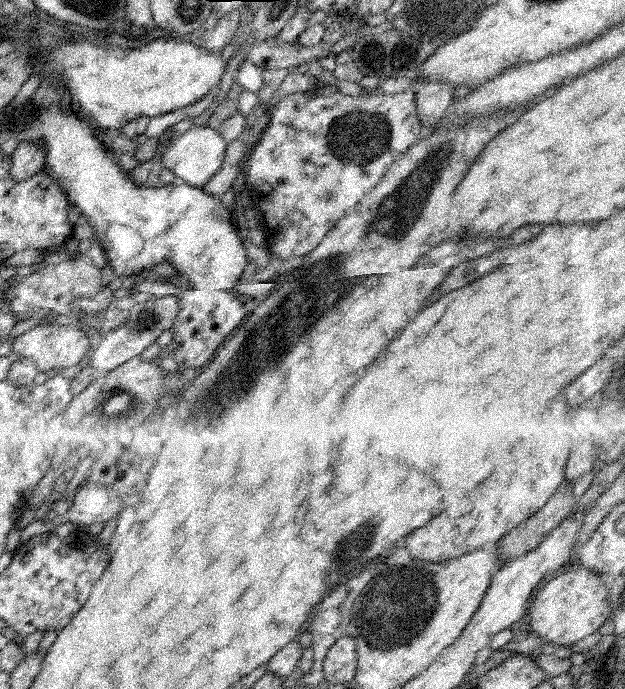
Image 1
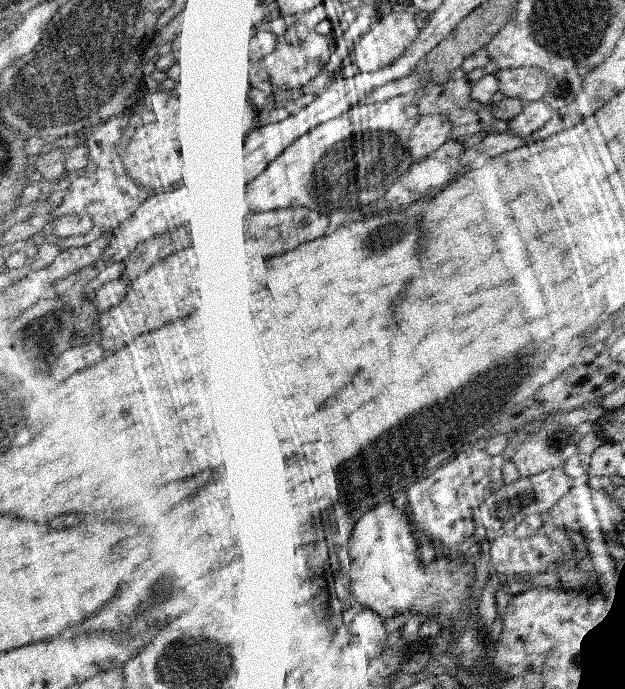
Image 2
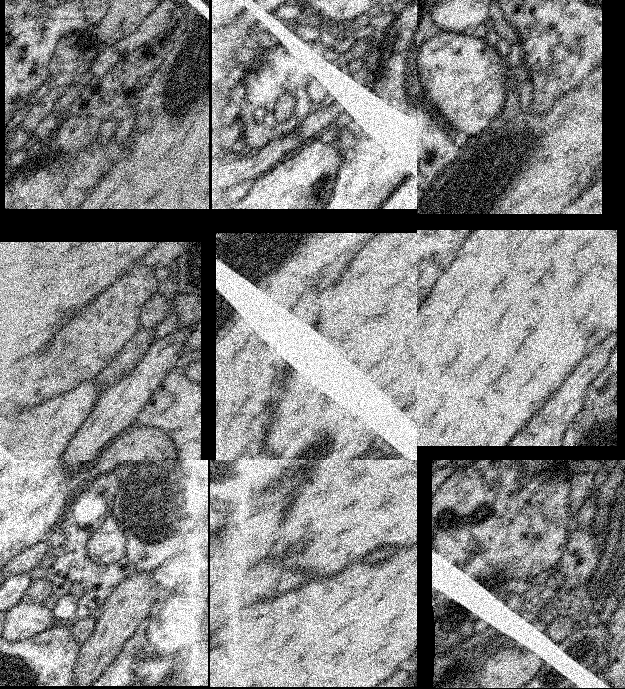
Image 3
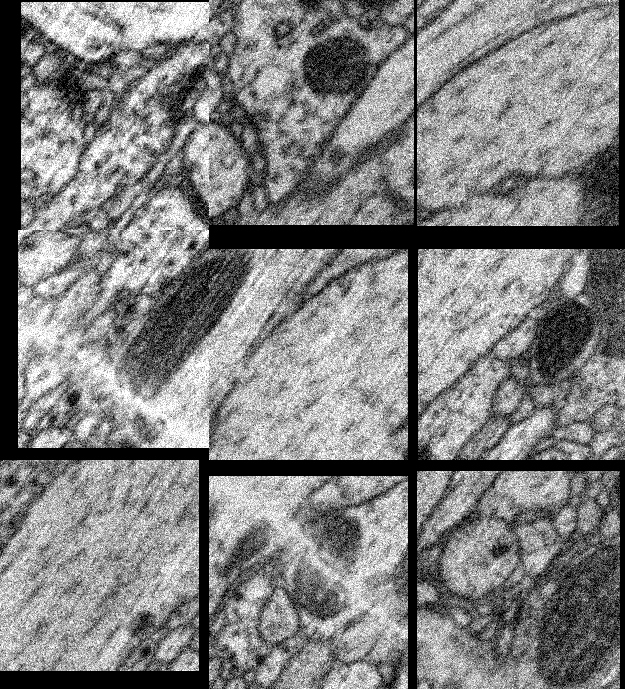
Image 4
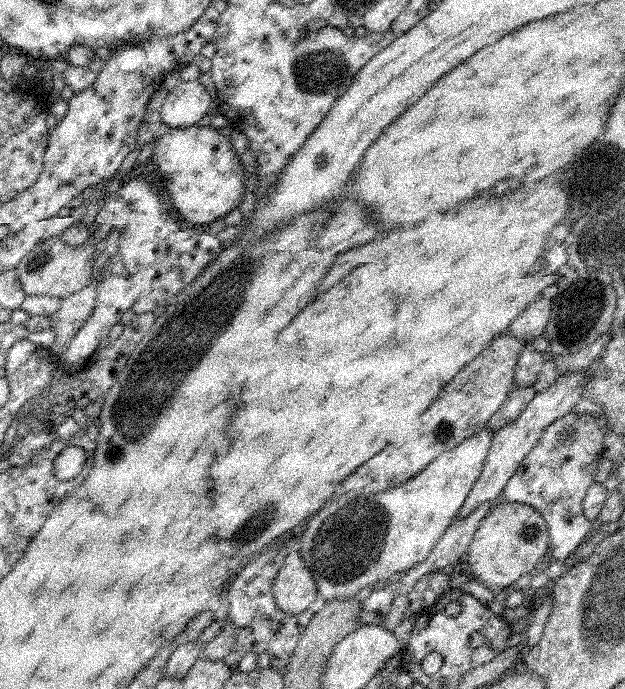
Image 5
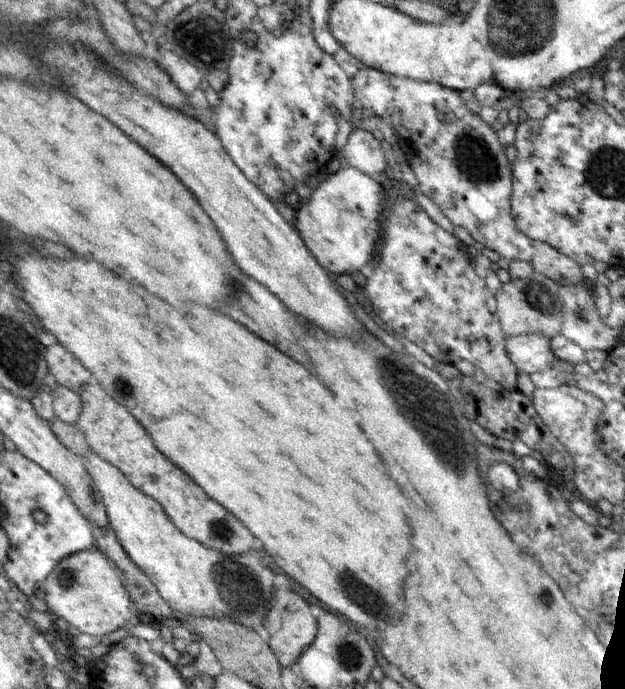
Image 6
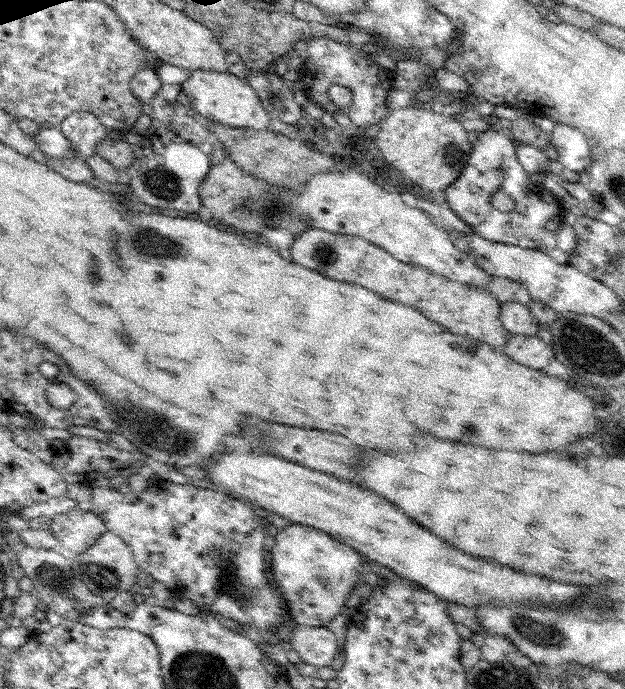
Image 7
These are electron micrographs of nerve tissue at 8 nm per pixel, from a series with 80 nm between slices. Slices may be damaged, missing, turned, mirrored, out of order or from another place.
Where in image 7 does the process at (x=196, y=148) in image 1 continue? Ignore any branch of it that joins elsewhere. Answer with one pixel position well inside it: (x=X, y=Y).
(x=317, y=645)

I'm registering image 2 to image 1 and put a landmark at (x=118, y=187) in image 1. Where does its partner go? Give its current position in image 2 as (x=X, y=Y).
(x=449, y=633)

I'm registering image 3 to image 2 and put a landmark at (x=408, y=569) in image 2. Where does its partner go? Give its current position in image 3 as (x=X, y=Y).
(x=424, y=83)

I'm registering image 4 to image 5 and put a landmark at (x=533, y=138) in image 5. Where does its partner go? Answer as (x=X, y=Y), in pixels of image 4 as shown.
(x=545, y=139)

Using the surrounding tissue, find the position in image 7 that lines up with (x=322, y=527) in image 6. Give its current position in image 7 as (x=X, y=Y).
(x=234, y=297)

